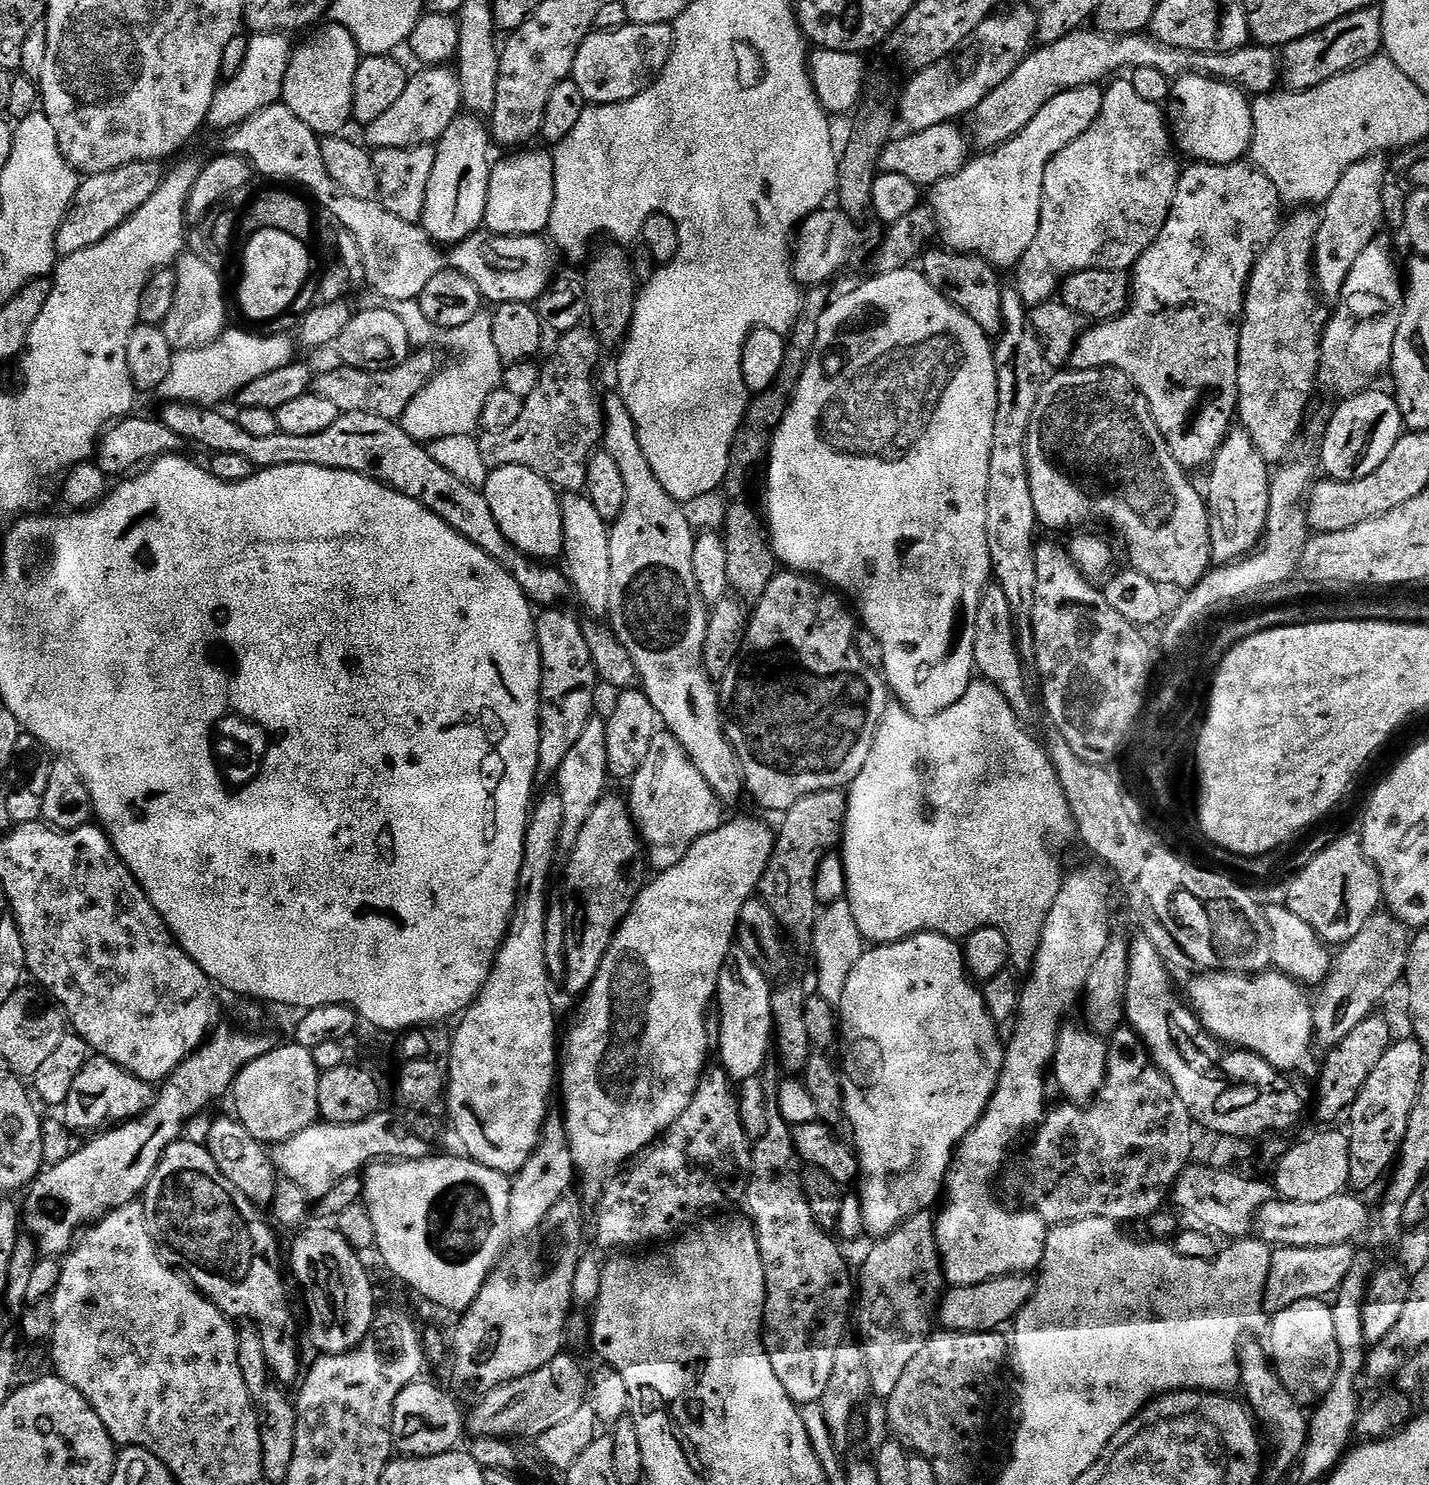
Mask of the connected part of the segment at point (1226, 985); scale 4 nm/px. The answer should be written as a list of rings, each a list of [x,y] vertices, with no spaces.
[[[1205,970],[1193,975],[1188,984],[1187,1003],[1195,1012],[1201,1026],[1209,1037],[1225,1040],[1236,1050],[1253,1052],[1260,1055],[1271,1068],[1281,1074],[1304,1072],[1312,1064],[1312,1048],[1314,1049],[1314,1033],[1312,1028],[1312,1007],[1310,1000],[1304,997],[1304,992],[1297,981],[1290,979],[1283,972],[1265,970],[1255,974],[1238,972],[1221,972]]]

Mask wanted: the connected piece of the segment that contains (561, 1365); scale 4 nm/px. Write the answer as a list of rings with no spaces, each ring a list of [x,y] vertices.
[[[568,1354],[555,1356],[546,1366],[534,1370],[518,1378],[507,1380],[490,1390],[471,1409],[470,1428],[476,1436],[494,1436],[497,1438],[511,1438],[510,1436],[541,1436],[550,1426],[558,1426],[565,1418],[570,1418],[582,1405],[586,1403],[588,1380],[583,1372]]]

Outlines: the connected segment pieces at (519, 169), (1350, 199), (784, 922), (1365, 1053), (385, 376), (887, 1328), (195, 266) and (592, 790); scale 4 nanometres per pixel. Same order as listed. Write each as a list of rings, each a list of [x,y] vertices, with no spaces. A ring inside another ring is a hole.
[[[516,150],[505,160],[491,165],[483,227],[499,236],[530,236],[547,229],[550,210],[554,204],[554,164],[552,152]]]
[[[1377,154],[1350,166],[1350,170],[1342,174],[1342,182],[1334,186],[1334,194],[1322,205],[1324,213],[1320,220],[1318,216],[1310,264],[1319,291],[1331,298],[1339,297],[1346,274],[1350,274],[1350,266],[1354,266],[1354,258],[1377,239],[1376,231],[1384,220],[1384,179],[1388,176],[1388,164],[1384,160],[1387,159]]]
[[[827,788],[818,790],[814,794],[806,794],[794,802],[787,812],[783,813],[780,824],[780,832],[775,833],[776,844],[772,847],[772,857],[766,866],[766,870],[760,879],[758,889],[759,899],[772,912],[774,918],[780,923],[781,929],[789,937],[796,940],[807,941],[812,935],[812,929],[816,926],[818,915],[818,901],[816,899],[816,867],[824,855],[842,840],[844,830],[844,818],[848,814],[846,796],[840,788]]]
[[[1371,1014],[1350,1034],[1338,1042],[1335,1048],[1327,1053],[1324,1065],[1320,1068],[1320,1085],[1316,1088],[1316,1116],[1320,1120],[1332,1120],[1351,1109],[1356,1101],[1356,1095],[1362,1090],[1366,1078],[1378,1066],[1378,1058],[1387,1050],[1388,1045],[1393,1043],[1392,1028],[1388,1020],[1381,1014]]]
[[[416,350],[398,366],[370,372],[366,368],[341,366],[332,372],[319,374],[314,380],[315,395],[334,402],[337,413],[365,412],[387,420],[399,421],[407,404],[415,398],[438,370],[432,350]]]
[[[928,1210],[913,1212],[908,1219],[901,1221],[901,1223],[897,1225],[896,1229],[888,1233],[887,1236],[877,1239],[873,1244],[876,1245],[874,1245],[873,1248],[870,1249],[864,1256],[864,1265],[860,1268],[860,1280],[858,1276],[858,1302],[860,1298],[860,1305],[858,1305],[857,1308],[855,1305],[854,1308],[854,1324],[856,1320],[857,1326],[860,1327],[860,1339],[858,1340],[864,1351],[864,1362],[869,1374],[871,1395],[880,1396],[880,1398],[887,1398],[890,1394],[894,1394],[894,1386],[898,1386],[898,1378],[902,1378],[902,1370],[906,1370],[906,1366],[910,1362],[910,1358],[914,1358],[914,1354],[918,1354],[918,1350],[922,1350],[925,1340],[928,1339],[930,1333],[933,1331],[934,1317],[938,1312],[938,1301],[942,1295],[942,1288],[939,1288],[936,1284],[928,1284],[935,1278],[935,1276],[938,1276],[938,1273],[942,1268],[940,1257],[936,1251],[936,1235],[934,1233],[933,1213],[928,1213]]]
[[[184,254],[174,265],[176,273],[176,293],[172,309],[163,322],[163,330],[173,349],[200,348],[216,339],[225,331],[224,324],[224,284],[221,273],[210,270],[202,258]]]
[[[598,715],[588,720],[577,742],[566,753],[565,758],[556,766],[556,791],[562,800],[563,824],[559,832],[560,846],[571,847],[577,841],[590,810],[604,795],[608,782],[608,759],[606,758],[605,726],[607,721]]]

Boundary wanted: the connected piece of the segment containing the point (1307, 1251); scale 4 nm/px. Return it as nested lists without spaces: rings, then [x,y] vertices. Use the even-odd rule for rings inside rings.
[[[1351,1243],[1334,1244],[1325,1248],[1276,1248],[1268,1261],[1268,1276],[1262,1291],[1262,1308],[1275,1314],[1299,1300],[1328,1298],[1346,1278],[1354,1248]]]

